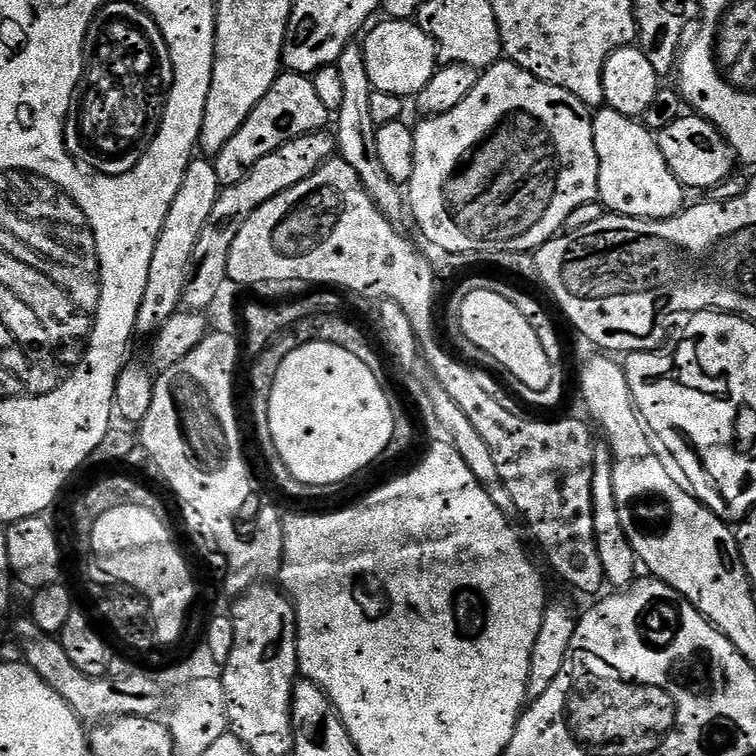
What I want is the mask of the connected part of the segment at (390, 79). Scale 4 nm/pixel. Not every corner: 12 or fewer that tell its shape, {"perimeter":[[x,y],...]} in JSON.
{"perimeter":[[412,20],[363,37],[373,89],[415,97],[437,70],[436,43]]}

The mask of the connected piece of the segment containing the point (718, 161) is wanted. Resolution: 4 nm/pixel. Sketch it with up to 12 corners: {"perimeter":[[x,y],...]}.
{"perimeter":[[699,114],[658,134],[685,189],[711,190],[737,171],[736,151]]}

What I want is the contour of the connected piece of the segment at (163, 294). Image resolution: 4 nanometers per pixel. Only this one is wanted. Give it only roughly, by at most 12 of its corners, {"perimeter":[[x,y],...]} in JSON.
{"perimeter":[[211,159],[188,163],[150,258],[136,319],[151,337],[181,307],[218,202]]}

